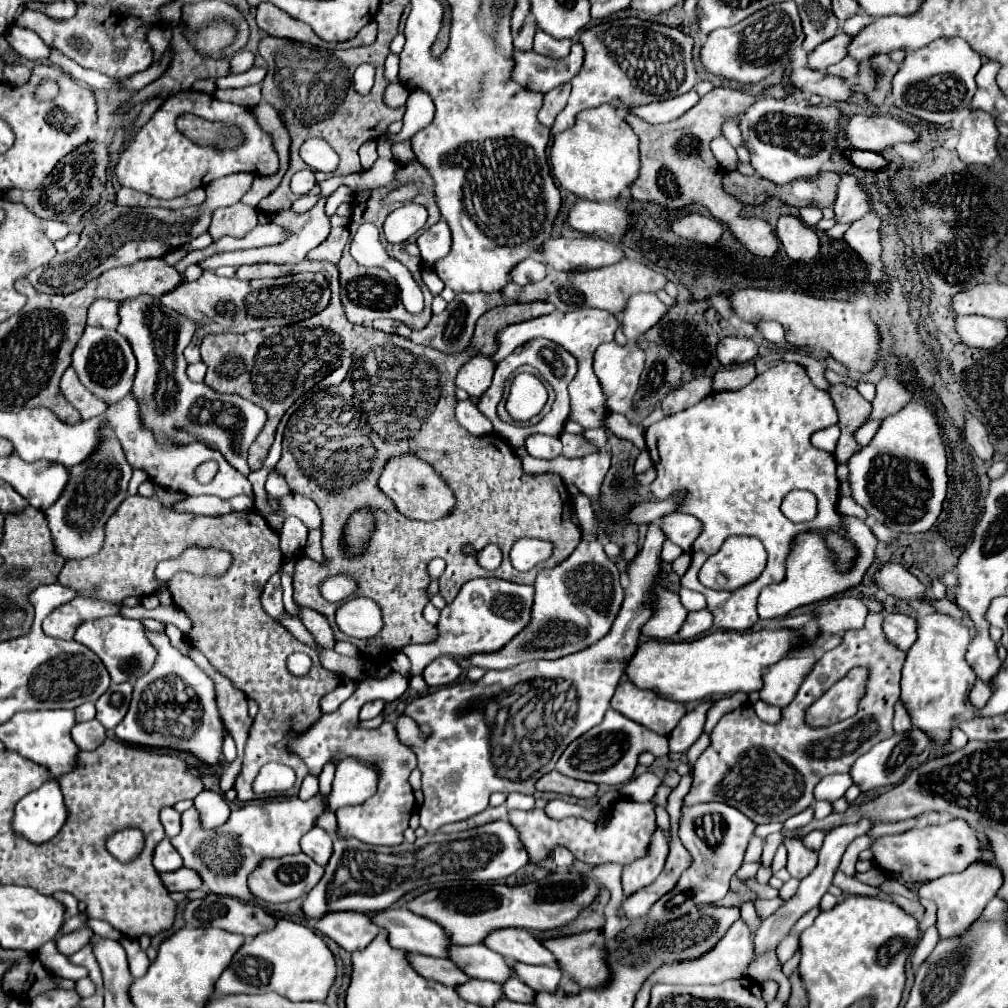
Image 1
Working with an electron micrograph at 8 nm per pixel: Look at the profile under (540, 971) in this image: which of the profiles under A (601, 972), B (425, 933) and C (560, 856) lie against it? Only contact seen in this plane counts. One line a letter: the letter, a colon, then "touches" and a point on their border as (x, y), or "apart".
A: touches (562, 970)
B: apart
C: apart

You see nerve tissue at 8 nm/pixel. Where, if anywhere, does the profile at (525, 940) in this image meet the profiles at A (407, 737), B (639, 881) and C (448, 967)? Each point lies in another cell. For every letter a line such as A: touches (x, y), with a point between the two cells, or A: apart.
A: apart
B: apart
C: apart

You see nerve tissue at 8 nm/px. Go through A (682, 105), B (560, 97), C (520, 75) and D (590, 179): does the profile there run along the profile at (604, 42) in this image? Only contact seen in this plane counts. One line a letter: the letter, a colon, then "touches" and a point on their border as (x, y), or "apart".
A: touches (661, 100)
B: touches (564, 106)
C: touches (583, 57)
D: touches (587, 109)

